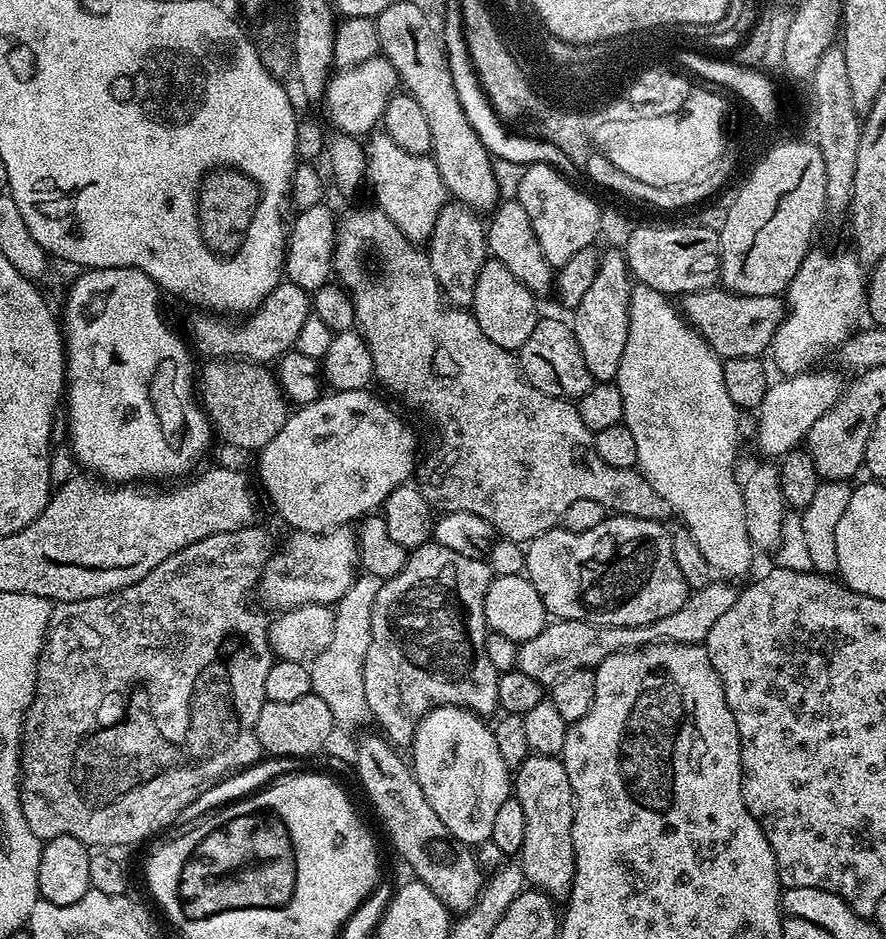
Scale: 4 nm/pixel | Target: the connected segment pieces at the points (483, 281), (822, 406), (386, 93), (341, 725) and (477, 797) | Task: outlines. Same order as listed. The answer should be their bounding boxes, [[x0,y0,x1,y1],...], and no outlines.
[[470,259,538,353],[756,370,842,458],[324,56,399,136],[309,573,383,732],[410,707,512,846]]

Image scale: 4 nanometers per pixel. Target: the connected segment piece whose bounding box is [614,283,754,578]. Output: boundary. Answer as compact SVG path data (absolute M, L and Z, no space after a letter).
M637 283L632 290L628 307L626 350L618 366L615 384L622 394L623 424L634 434L638 446L638 471L666 498L673 513L680 512L683 527L690 530L698 550L712 567L713 573L724 578L744 576L752 564L754 547L747 534L743 508L741 481L736 481L736 415L738 409L726 394L722 382L724 365L721 357L710 347L699 332L684 319L669 297L658 290Z

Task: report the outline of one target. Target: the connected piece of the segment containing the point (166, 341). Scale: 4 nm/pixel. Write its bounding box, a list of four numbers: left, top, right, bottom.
[62,268,213,486]

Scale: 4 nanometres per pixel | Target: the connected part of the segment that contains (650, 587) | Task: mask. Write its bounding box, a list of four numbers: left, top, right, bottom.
[524,514,688,628]

